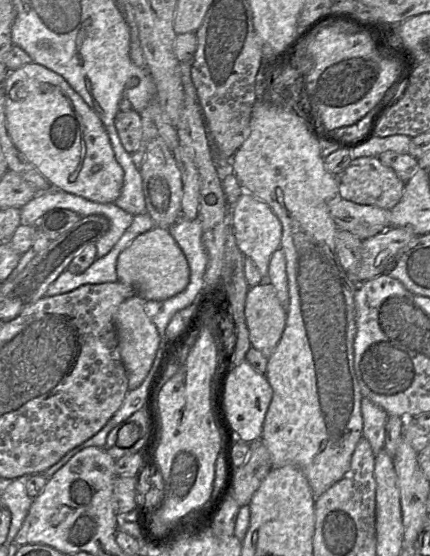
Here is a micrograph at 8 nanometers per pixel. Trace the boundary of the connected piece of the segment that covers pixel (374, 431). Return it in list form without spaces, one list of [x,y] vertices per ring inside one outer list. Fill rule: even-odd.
[[[363,396],[361,401],[363,418],[363,437],[368,440],[374,455],[378,454],[385,446],[385,431],[388,413]]]

